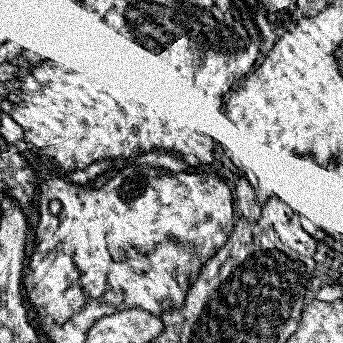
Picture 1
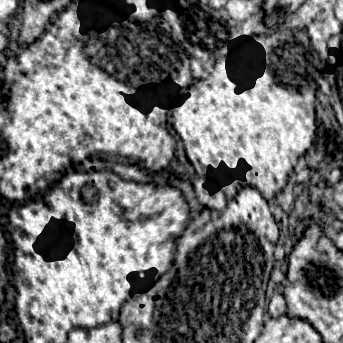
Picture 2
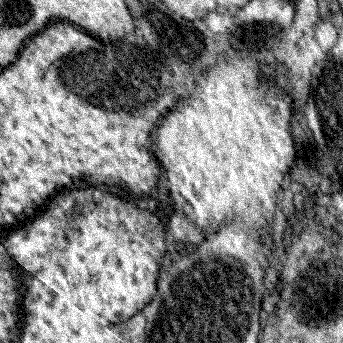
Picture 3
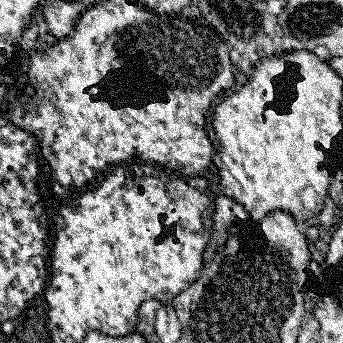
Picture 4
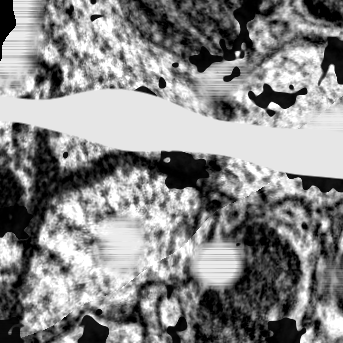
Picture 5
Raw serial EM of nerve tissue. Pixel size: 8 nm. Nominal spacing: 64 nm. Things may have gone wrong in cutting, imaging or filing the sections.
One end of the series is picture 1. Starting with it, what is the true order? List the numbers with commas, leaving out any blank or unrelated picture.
1, 2, 3, 4, 5

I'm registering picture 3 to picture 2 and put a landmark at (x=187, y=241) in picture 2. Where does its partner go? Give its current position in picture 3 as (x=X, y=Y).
(x=167, y=269)

